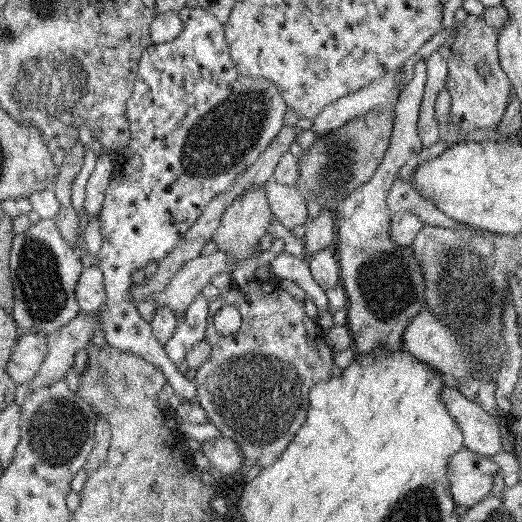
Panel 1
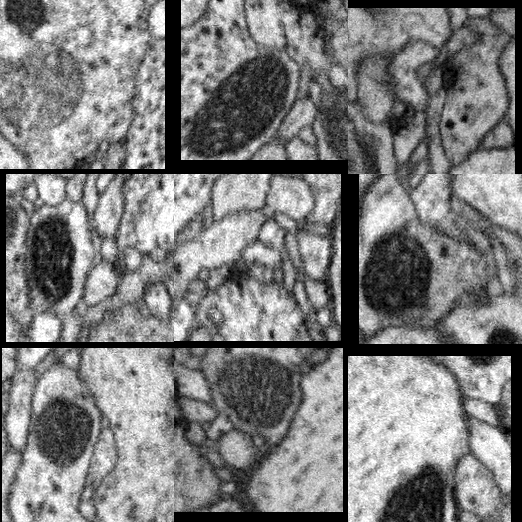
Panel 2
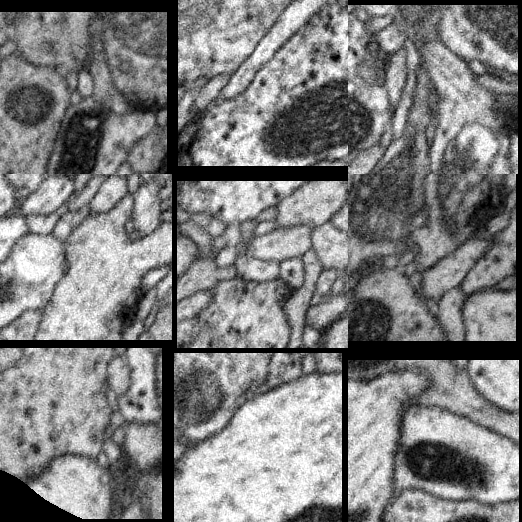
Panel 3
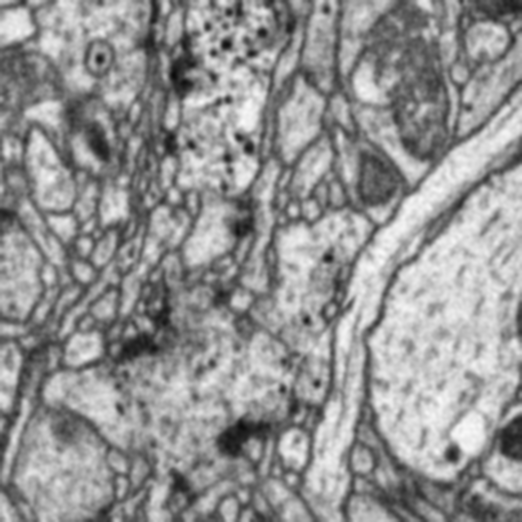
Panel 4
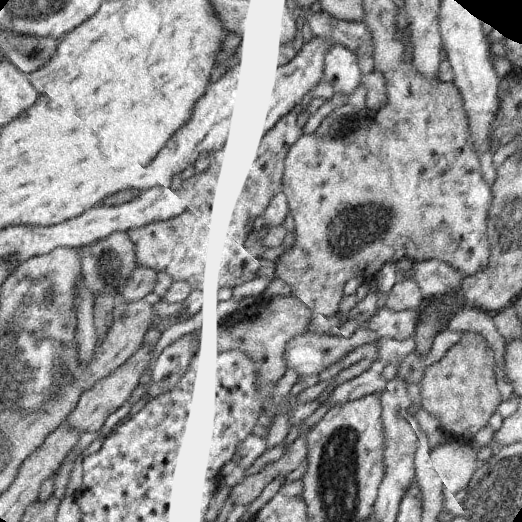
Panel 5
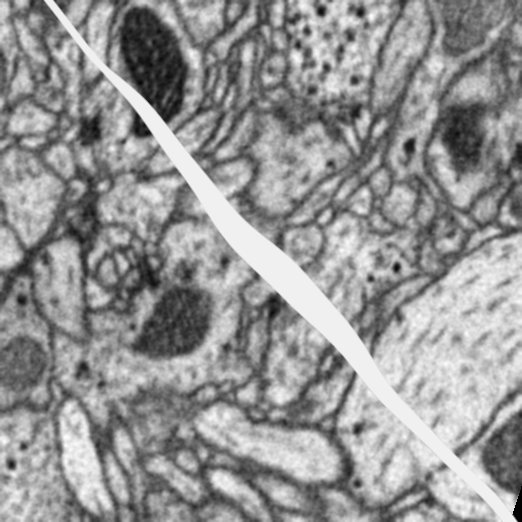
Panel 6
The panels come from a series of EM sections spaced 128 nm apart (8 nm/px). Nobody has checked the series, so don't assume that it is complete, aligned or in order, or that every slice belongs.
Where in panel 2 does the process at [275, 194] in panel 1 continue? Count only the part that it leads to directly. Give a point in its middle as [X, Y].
[290, 195]

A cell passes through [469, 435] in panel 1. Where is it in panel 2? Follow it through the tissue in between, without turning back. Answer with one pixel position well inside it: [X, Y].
[489, 444]

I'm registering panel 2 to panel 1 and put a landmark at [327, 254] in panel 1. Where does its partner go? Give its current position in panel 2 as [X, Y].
[313, 246]

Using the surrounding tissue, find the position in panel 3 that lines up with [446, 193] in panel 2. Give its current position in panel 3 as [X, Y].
[434, 296]

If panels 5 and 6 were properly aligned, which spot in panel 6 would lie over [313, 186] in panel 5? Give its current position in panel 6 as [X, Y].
[222, 354]

